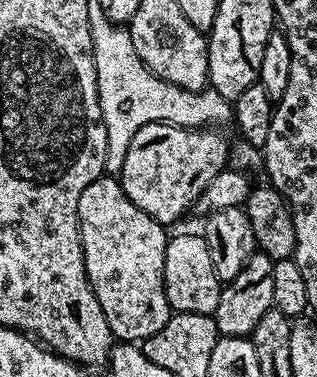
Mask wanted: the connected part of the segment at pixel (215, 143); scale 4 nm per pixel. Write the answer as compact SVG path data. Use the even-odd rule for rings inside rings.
M148 124L138 130L127 146L127 154L123 158L123 166L119 173L121 189L151 218L155 218L163 226L170 226L188 208L196 205L203 190L226 167L231 153L230 141L227 142L217 133L217 130L198 130L195 128L181 128L177 124Z

